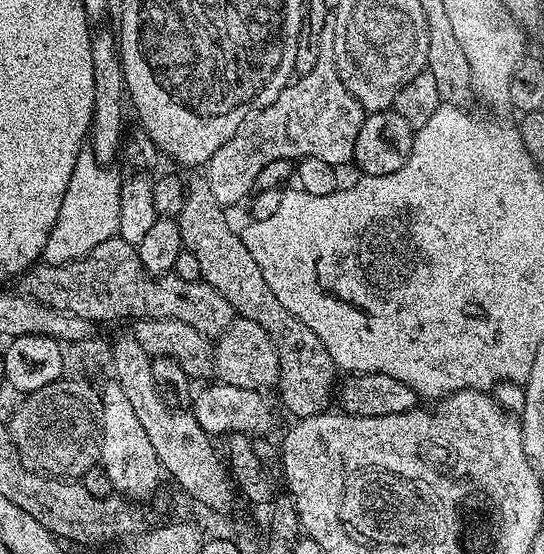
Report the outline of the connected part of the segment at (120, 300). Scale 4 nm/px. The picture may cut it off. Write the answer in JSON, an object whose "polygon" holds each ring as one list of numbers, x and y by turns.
{"polygon":[[120,235,98,243,78,260,50,265,39,262,28,269,20,283,35,301,60,312,79,315,93,323,130,319,172,318,187,323,209,339,225,332,236,319,236,312,220,292,204,280,180,278,175,273,147,275,137,246]]}

